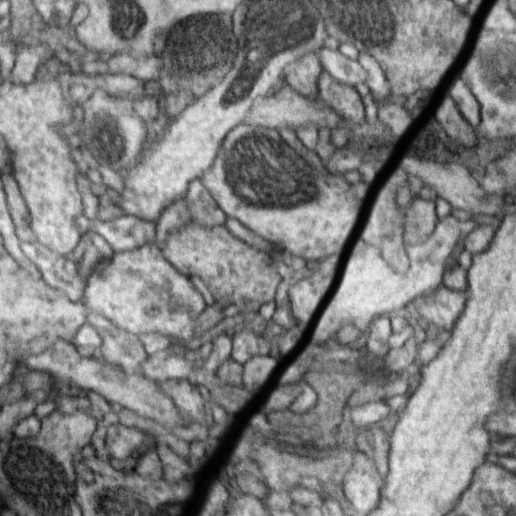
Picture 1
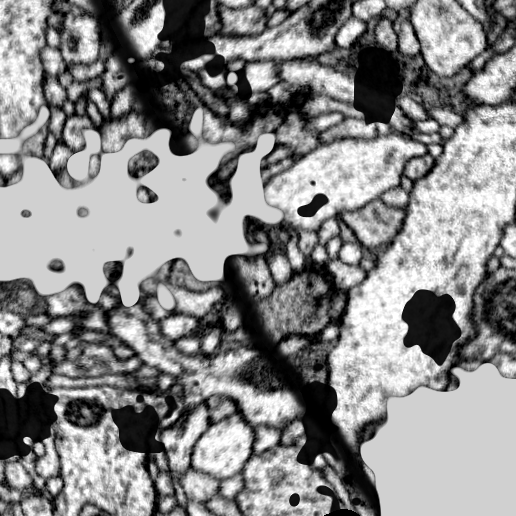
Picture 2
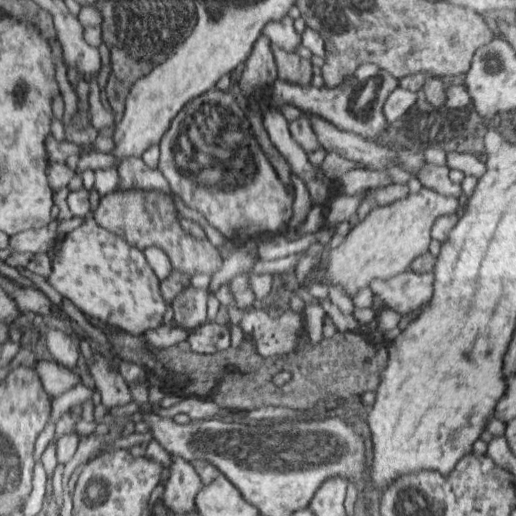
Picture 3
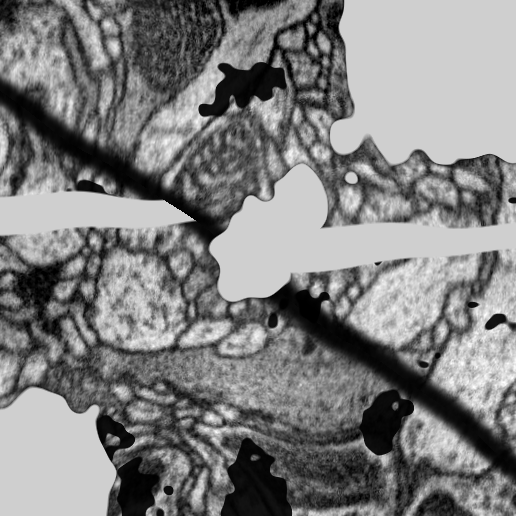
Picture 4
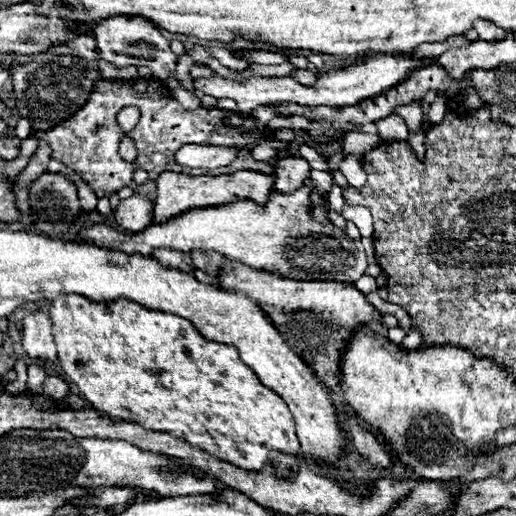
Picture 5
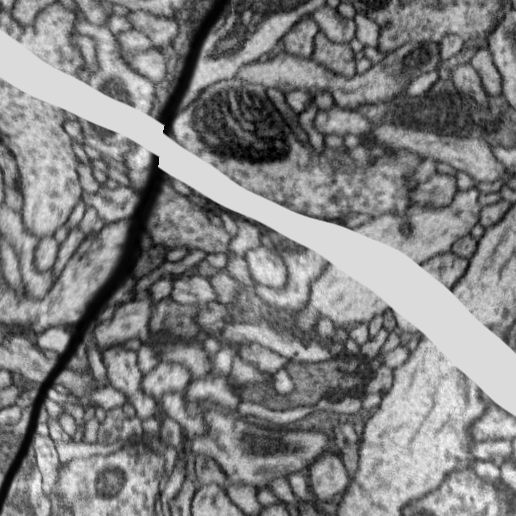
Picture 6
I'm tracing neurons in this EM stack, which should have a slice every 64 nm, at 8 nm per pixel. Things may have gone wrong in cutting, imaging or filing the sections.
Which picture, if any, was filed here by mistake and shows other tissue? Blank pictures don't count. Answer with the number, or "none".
5

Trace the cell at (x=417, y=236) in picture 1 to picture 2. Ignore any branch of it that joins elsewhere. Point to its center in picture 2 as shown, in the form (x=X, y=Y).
(x=354, y=128)

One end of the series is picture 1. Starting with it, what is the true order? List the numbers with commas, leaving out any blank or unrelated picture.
1, 6, 2, 3, 4

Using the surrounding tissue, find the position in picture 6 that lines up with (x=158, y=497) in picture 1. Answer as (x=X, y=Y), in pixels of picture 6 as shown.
(x=99, y=465)

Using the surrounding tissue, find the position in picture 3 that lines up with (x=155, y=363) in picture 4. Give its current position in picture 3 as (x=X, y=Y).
(x=134, y=351)

